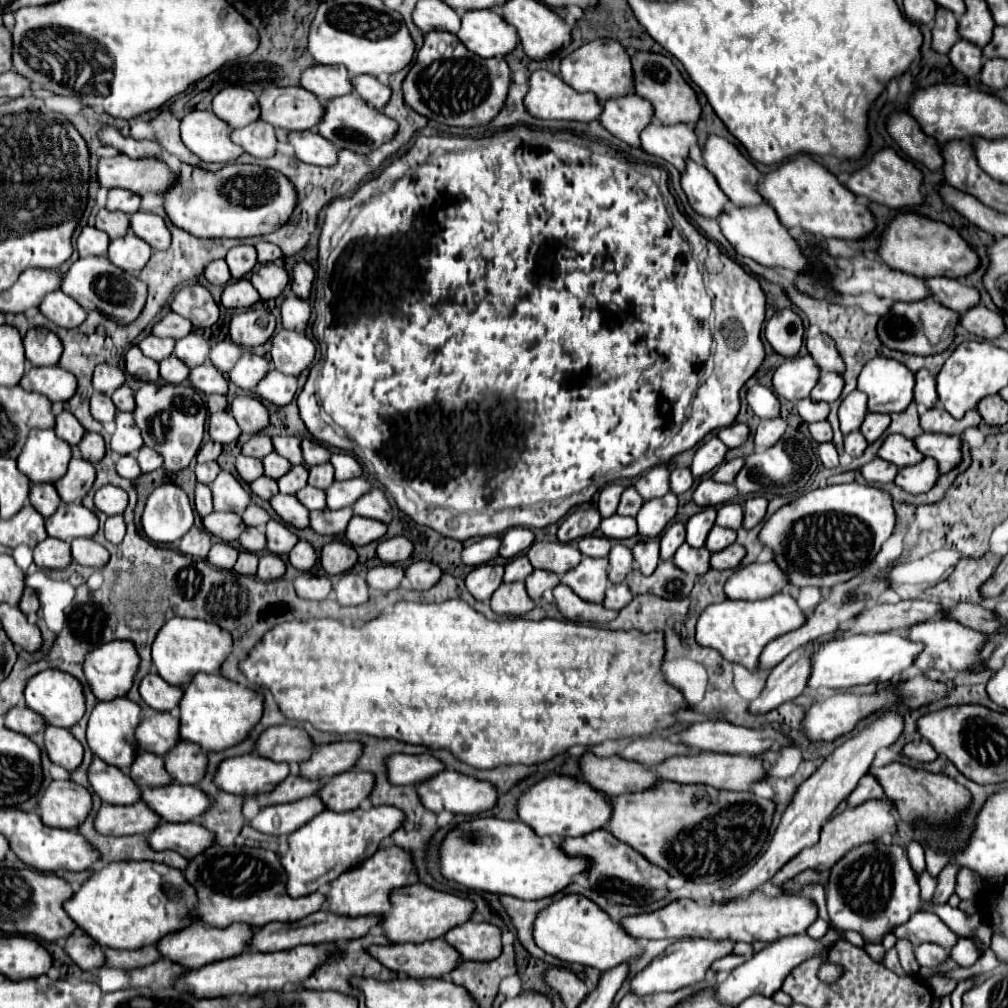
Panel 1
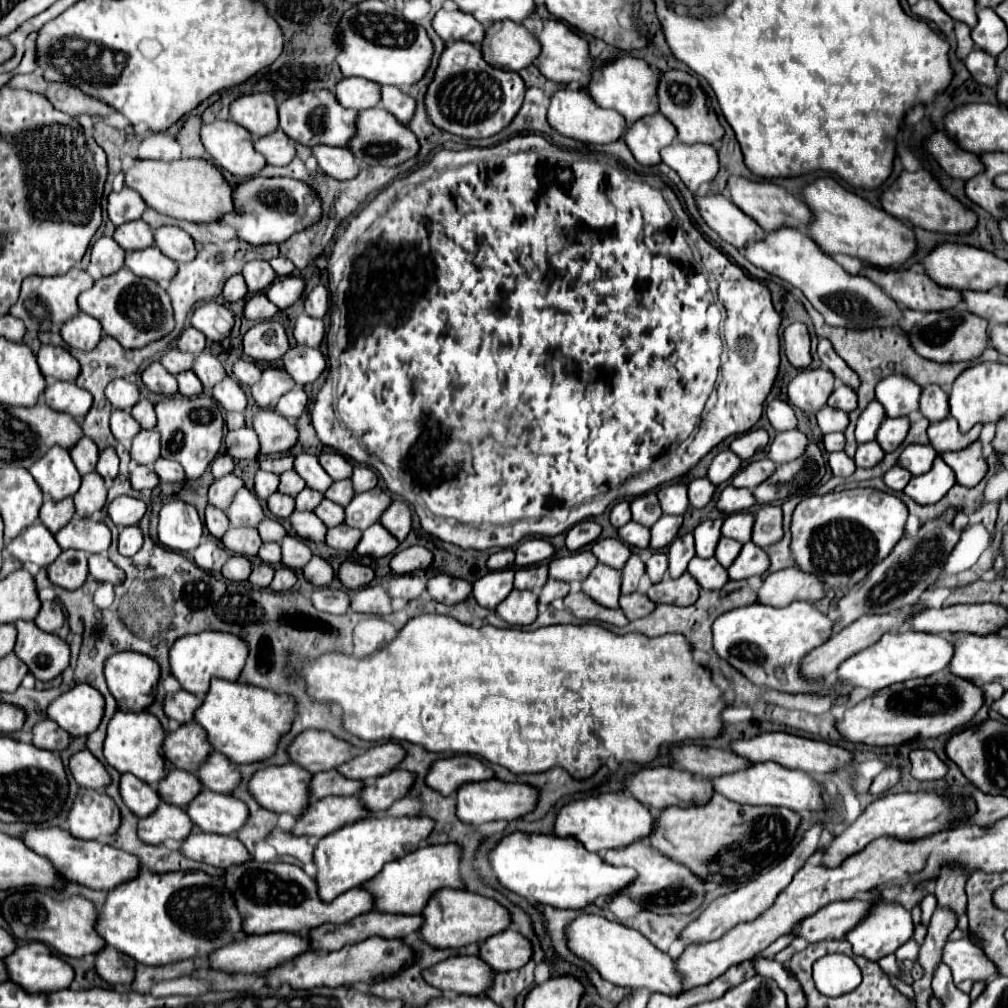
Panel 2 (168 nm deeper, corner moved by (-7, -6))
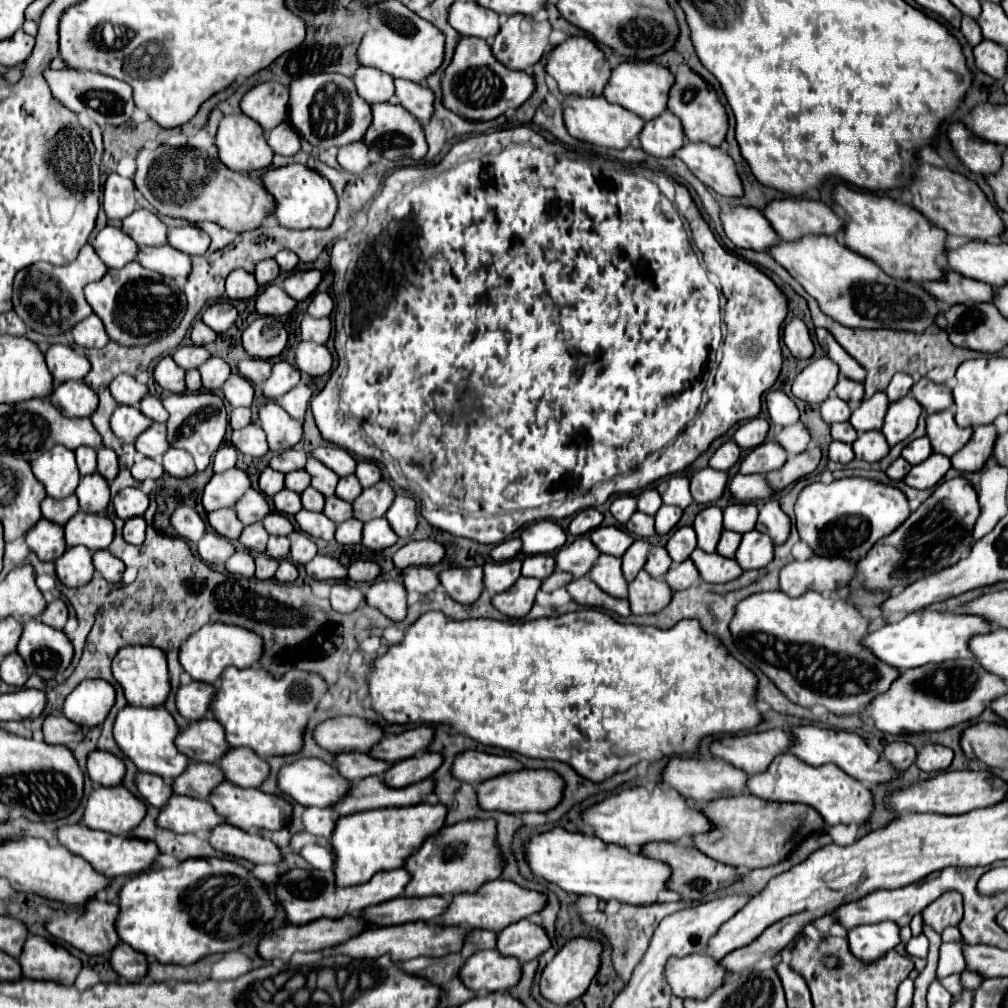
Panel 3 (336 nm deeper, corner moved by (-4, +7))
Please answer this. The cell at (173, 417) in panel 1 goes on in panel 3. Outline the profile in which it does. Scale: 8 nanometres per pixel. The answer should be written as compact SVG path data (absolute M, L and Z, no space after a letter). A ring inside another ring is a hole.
M184 392L184 394L170 394L164 398L164 408L168 410L170 418L166 422L168 426L168 442L174 448L182 448L188 450L194 456L196 468L198 472L202 472L208 464L212 454L220 448L224 434L226 434L226 426L228 426L228 414L224 408L224 400L212 392Z

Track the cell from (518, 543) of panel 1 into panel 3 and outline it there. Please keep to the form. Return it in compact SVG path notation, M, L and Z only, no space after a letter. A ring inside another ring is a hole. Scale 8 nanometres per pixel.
M540 520L526 526L520 538L524 542L522 546L524 554L548 554L562 548L566 542L564 530L550 520Z

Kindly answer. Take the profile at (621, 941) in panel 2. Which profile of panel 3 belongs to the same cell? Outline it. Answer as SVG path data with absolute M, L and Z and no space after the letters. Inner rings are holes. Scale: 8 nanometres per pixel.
M690 954L684 958L670 960L666 968L666 980L672 988L672 994L678 998L708 998L716 992L728 972L722 964L714 964L706 954Z

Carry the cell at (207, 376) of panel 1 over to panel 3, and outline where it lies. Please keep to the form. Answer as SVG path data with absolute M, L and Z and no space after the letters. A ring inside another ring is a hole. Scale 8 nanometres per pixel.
M232 374L230 380L224 384L222 390L224 390L226 400L228 400L234 408L238 408L238 406L252 406L254 388L252 388L252 384L250 384L246 378L242 378L242 376L238 376L238 374Z

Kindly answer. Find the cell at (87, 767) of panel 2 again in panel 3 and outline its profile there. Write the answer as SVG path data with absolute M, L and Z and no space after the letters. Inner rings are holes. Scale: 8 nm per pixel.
M94 750L88 756L88 776L92 782L100 786L118 786L124 774L126 774L126 764L122 758L102 750Z

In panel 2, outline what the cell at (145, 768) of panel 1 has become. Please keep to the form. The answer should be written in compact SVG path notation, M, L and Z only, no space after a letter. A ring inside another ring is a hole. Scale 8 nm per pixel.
M171 769L157 783L159 797L165 803L171 803L177 807L187 807L199 791L201 791L201 783L197 783L197 777L193 777L187 771L181 771L181 769Z

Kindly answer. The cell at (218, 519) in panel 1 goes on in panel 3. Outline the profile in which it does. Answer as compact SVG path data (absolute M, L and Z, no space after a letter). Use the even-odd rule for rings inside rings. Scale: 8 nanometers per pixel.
M252 524L252 526L246 526L242 536L240 536L240 544L248 550L254 550L254 552L266 552L266 540L268 540L268 532L262 528L262 524Z

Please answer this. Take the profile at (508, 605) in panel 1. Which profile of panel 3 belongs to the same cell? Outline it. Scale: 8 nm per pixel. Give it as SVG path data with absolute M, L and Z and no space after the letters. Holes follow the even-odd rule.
M522 576L522 578L518 578L518 582L510 590L496 594L492 598L492 604L508 618L516 618L516 620L524 618L534 604L534 596L536 596L540 584L542 582L538 578L524 578Z

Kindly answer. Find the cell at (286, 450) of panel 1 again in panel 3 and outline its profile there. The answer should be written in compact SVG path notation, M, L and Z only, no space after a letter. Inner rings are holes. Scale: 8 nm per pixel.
M308 454L308 464L306 464L306 472L312 476L312 486L324 494L324 496L334 496L334 488L340 480L338 474L330 472L330 468L326 468L324 464L320 464L312 454Z

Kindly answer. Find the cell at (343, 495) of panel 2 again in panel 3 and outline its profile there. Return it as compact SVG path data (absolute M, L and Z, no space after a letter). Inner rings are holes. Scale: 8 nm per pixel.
M354 474L340 478L338 488L336 488L338 498L342 498L346 502L354 502L356 496L360 496L360 492L362 492L362 486L360 486L360 482L358 482L358 478Z

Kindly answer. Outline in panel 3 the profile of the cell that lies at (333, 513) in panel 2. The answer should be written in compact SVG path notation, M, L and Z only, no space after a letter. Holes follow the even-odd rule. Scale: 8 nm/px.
M336 496L332 498L326 498L326 506L324 506L324 514L336 522L336 524L342 524L350 518L354 518L354 510L352 510L352 504L346 502L346 500L340 500Z

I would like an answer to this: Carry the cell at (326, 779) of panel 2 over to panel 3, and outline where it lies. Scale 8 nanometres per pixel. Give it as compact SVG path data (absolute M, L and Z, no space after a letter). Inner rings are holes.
M350 752L350 754L338 754L336 756L336 768L340 770L340 774L344 778L348 778L350 782L362 780L366 776L374 776L374 774L382 774L386 772L386 768L390 768L392 764L386 760L374 760L368 754L360 754L360 752Z

